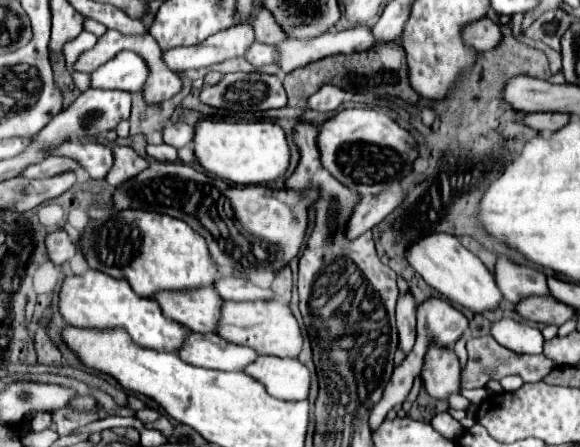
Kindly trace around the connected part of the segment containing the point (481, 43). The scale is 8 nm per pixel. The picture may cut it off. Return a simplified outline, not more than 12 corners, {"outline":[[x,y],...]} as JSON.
{"outline":[[488,16],[462,26],[462,42],[492,50],[500,28]]}

